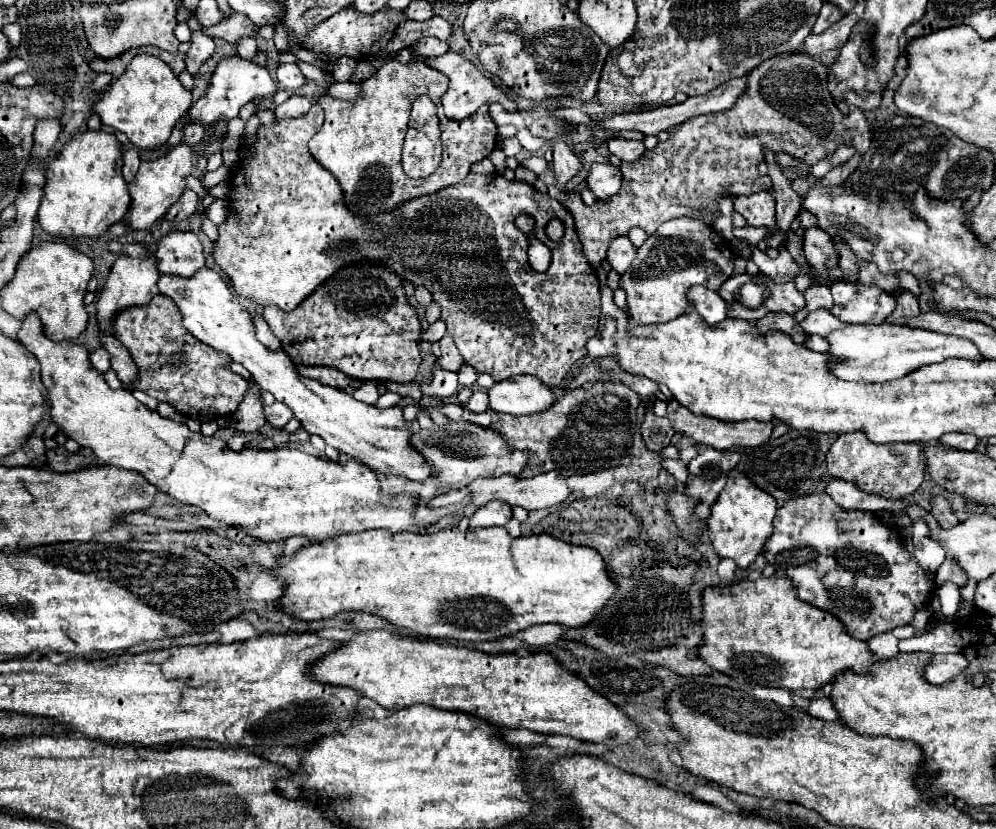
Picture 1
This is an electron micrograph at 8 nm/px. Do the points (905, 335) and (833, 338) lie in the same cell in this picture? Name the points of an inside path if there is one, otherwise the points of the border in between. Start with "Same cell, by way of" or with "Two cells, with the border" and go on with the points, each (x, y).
Same cell, by way of (885, 343)

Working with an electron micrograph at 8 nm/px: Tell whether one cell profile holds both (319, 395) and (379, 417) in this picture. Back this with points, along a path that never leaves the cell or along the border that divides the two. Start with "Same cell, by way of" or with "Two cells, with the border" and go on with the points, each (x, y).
Same cell, by way of (346, 408)

